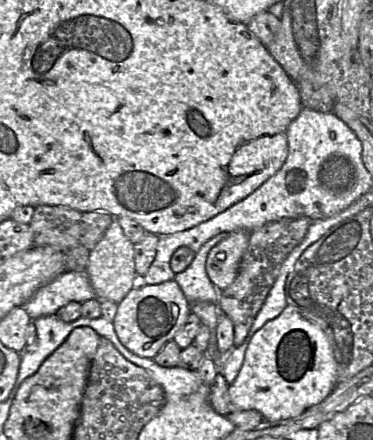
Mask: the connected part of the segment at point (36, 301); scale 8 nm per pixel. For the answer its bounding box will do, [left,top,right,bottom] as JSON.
[22,271,96,320]

